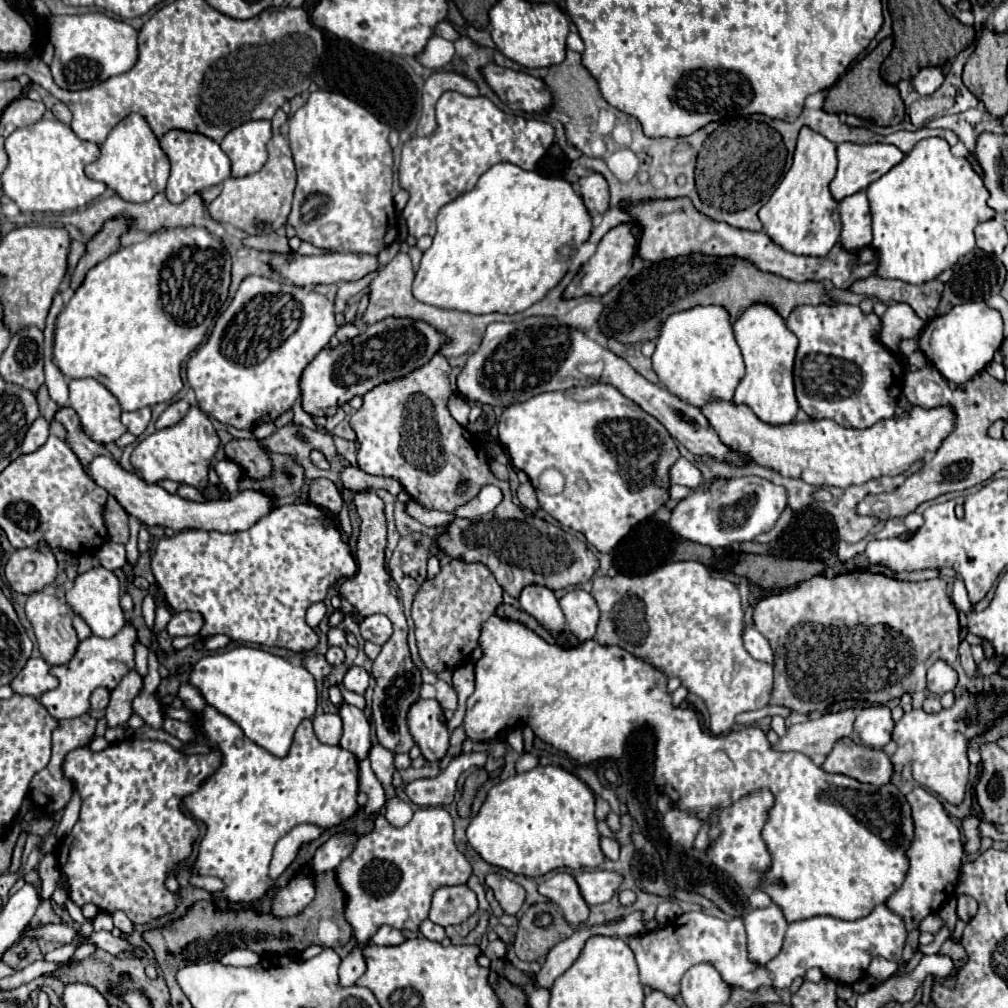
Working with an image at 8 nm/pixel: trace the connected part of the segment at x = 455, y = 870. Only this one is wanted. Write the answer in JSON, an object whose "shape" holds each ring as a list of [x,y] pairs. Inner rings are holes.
{"shape":[[[440,807],[416,809],[408,827],[402,829],[396,829],[384,817],[378,817],[374,821],[374,831],[370,835],[360,835],[352,855],[336,869],[338,883],[348,895],[346,919],[358,939],[358,947],[340,963],[340,983],[354,985],[366,971],[362,947],[382,925],[396,923],[396,929],[418,931],[420,921],[428,917],[434,889],[440,885],[462,885],[470,875],[470,863],[456,849],[448,811]]]}

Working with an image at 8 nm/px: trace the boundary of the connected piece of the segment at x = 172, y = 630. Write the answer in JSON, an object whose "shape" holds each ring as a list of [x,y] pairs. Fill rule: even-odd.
{"shape":[[[192,611],[176,613],[170,619],[170,623],[166,625],[166,629],[172,637],[176,637],[176,635],[196,635],[202,627],[204,627],[204,617],[200,613],[192,613]]]}

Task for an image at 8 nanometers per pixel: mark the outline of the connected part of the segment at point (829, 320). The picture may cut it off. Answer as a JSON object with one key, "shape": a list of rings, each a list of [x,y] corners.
{"shape":[[[846,303],[838,305],[800,305],[786,319],[788,329],[798,337],[798,353],[794,365],[794,385],[796,399],[800,407],[812,419],[832,419],[842,427],[864,429],[872,427],[882,419],[890,419],[894,415],[894,407],[898,395],[902,393],[904,381],[904,365],[896,357],[896,353],[888,351],[884,343],[880,343],[880,323],[882,319],[876,313],[862,313],[860,307],[852,307]]]}

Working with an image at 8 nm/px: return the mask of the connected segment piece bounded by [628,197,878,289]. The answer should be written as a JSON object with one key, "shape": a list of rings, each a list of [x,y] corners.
{"shape":[[[684,197],[638,203],[628,209],[632,211],[632,217],[638,221],[638,225],[642,225],[644,229],[638,255],[644,261],[652,261],[652,263],[690,255],[690,253],[704,253],[704,255],[716,255],[716,257],[736,255],[752,261],[760,271],[770,271],[790,281],[830,281],[832,287],[836,289],[850,289],[852,283],[874,275],[878,269],[878,255],[872,247],[864,247],[856,253],[850,253],[842,247],[842,243],[836,243],[826,257],[792,255],[790,251],[776,247],[776,243],[768,239],[766,231],[758,231],[758,233],[744,231],[744,229],[728,227],[728,223],[708,219],[706,215],[700,215],[700,211],[696,211],[696,207]]]}

